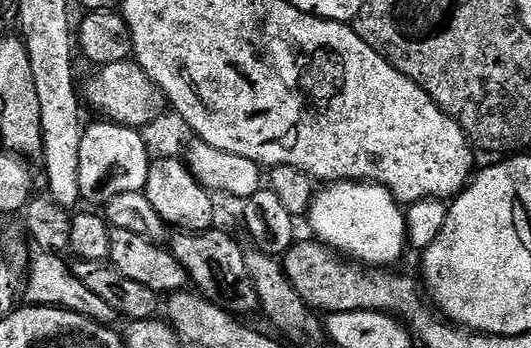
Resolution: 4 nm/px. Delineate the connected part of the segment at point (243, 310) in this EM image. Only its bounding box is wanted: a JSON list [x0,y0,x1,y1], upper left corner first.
[168,229,259,316]

